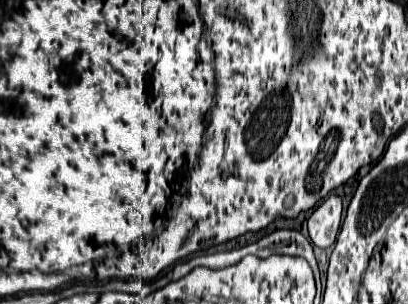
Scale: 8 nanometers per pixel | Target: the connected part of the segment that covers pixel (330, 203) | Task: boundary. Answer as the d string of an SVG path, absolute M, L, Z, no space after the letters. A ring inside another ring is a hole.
M329 195L309 217L309 239L313 245L327 249L335 243L341 225L341 199Z

